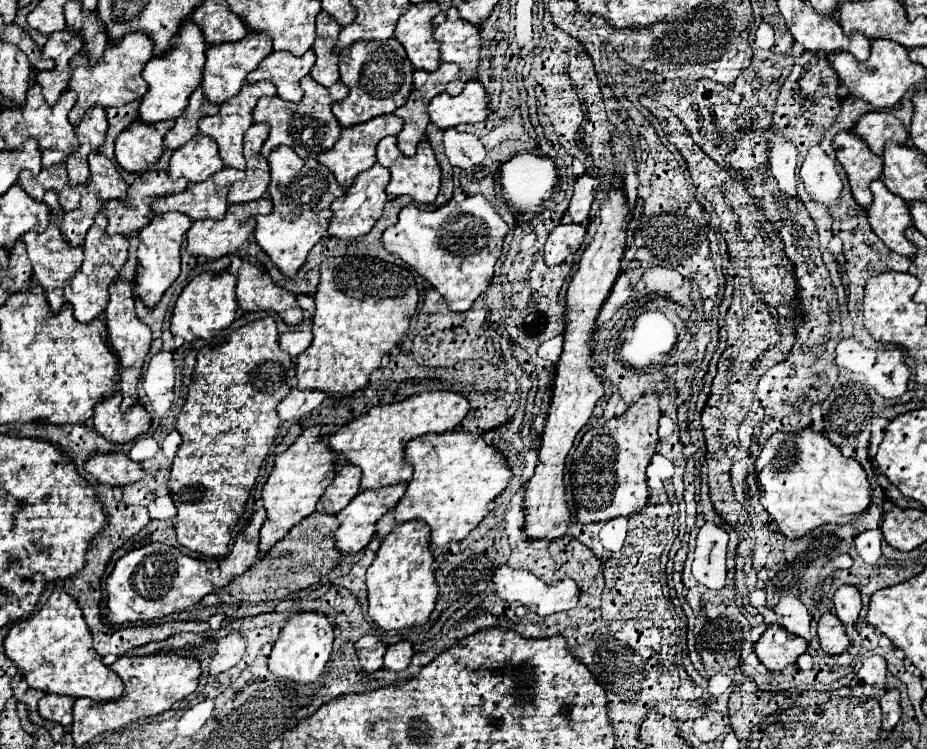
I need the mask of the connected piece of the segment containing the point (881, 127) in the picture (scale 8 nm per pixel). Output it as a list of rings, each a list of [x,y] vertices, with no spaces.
[[[885,111],[865,113],[861,117],[861,121],[857,121],[857,125],[855,125],[855,133],[877,155],[881,155],[885,151],[887,141],[897,141],[899,145],[905,145],[907,137],[909,137],[903,123],[893,113],[885,113]]]

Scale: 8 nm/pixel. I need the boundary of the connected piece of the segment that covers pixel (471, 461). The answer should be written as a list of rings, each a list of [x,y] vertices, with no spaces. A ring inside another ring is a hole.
[[[451,431],[443,435],[431,433],[415,437],[405,447],[405,461],[413,467],[413,479],[399,505],[377,523],[377,539],[383,539],[399,523],[419,519],[431,527],[431,549],[445,551],[451,541],[463,541],[481,523],[489,513],[491,501],[511,479],[503,455],[477,433]]]

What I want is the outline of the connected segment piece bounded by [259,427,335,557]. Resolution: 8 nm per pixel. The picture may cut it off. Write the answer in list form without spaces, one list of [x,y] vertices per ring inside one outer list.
[[[307,427],[287,451],[275,457],[275,467],[261,491],[261,499],[267,511],[267,519],[261,527],[261,543],[259,543],[261,557],[277,541],[281,541],[293,525],[297,525],[315,511],[317,501],[325,493],[327,485],[333,481],[333,475],[335,475],[335,455],[329,447],[323,445],[319,437],[319,427]]]

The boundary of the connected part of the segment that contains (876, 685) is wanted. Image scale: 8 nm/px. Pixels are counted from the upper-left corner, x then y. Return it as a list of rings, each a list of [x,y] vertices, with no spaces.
[[[879,655],[867,657],[861,665],[861,669],[851,679],[851,699],[867,701],[871,697],[879,697],[879,693],[885,691],[887,681],[887,661]]]

